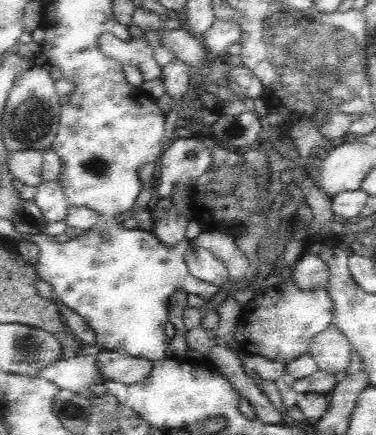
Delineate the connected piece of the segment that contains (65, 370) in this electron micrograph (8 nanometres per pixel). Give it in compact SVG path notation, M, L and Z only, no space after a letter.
M83 345L82 349L76 354L76 357L68 359L60 359L51 365L48 365L38 375L46 378L48 381L54 381L60 390L70 390L79 393L88 393L90 387L94 387L101 378L100 370L97 365L97 353L100 351L98 345Z

